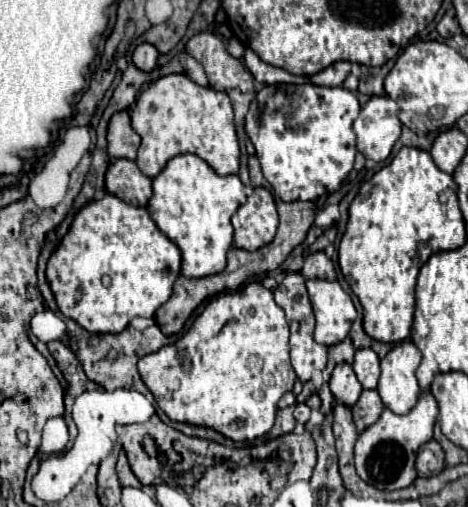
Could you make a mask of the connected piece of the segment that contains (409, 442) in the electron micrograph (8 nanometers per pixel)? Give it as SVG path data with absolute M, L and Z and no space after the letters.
M421 397L419 403L407 415L395 415L393 411L385 409L379 421L367 427L357 443L355 443L355 469L357 475L381 489L381 491L395 491L409 487L415 479L415 455L419 447L433 439L433 423L437 419L437 403L433 397Z

